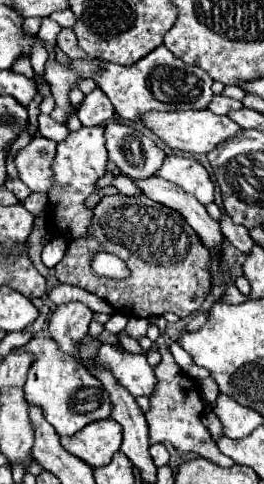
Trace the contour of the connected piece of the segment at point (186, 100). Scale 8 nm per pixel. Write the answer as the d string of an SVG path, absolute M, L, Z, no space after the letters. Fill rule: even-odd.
M159 45L149 55L127 67L109 63L107 71L101 77L93 77L93 79L97 87L103 89L103 93L111 99L115 113L133 123L141 123L143 115L151 111L207 109L213 99L213 91L211 91L213 79L203 69L185 65L169 49L165 49L165 45Z

